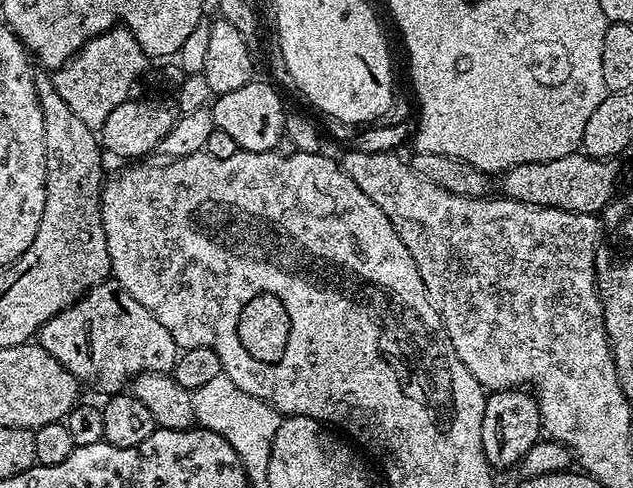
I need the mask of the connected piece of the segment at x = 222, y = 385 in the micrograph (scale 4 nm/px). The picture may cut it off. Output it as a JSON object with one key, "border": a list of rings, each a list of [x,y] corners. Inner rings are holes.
{"border":[[[222,373],[195,388],[191,401],[198,426],[220,435],[233,449],[233,453],[238,455],[245,471],[266,472],[272,437],[279,420],[269,404],[257,397],[249,397],[249,393],[237,389],[237,385],[233,385],[233,381],[229,381]]]}

